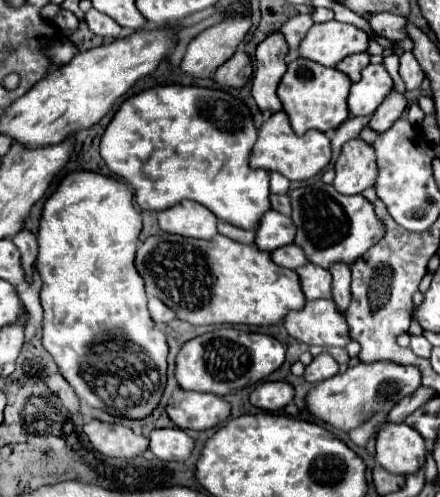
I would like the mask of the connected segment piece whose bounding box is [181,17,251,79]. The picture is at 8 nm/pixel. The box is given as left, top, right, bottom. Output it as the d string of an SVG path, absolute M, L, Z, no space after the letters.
M233 17L201 31L187 45L187 53L181 61L181 73L193 79L211 77L213 71L217 71L217 67L221 67L239 49L249 29L249 17Z

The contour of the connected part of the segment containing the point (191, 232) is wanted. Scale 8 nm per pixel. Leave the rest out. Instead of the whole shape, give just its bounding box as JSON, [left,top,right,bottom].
[159,201,217,239]

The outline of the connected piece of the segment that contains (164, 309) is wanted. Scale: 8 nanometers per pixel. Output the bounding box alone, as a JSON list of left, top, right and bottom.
[149,297,175,323]

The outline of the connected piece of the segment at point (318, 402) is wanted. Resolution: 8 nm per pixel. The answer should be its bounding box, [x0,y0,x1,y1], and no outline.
[307,361,421,431]

